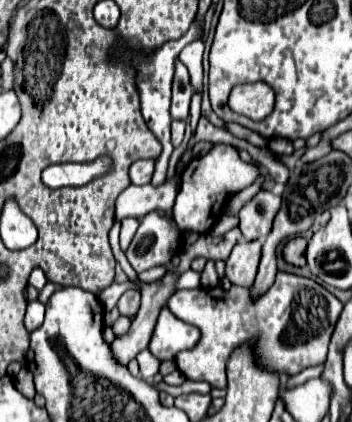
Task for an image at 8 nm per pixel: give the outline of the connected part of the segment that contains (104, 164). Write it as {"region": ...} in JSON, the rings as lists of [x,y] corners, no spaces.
{"region":[[[102,156],[90,164],[54,164],[42,172],[42,182],[50,188],[84,186],[86,182],[106,174],[110,170],[110,158]]]}

